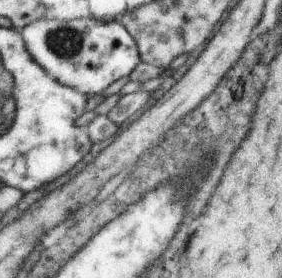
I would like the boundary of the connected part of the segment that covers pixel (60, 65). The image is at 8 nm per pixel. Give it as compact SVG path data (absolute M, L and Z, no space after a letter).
M76 19L76 21L40 20L22 30L27 48L36 61L64 86L76 88L87 96L101 93L114 81L128 77L141 62L134 38L119 21Z

